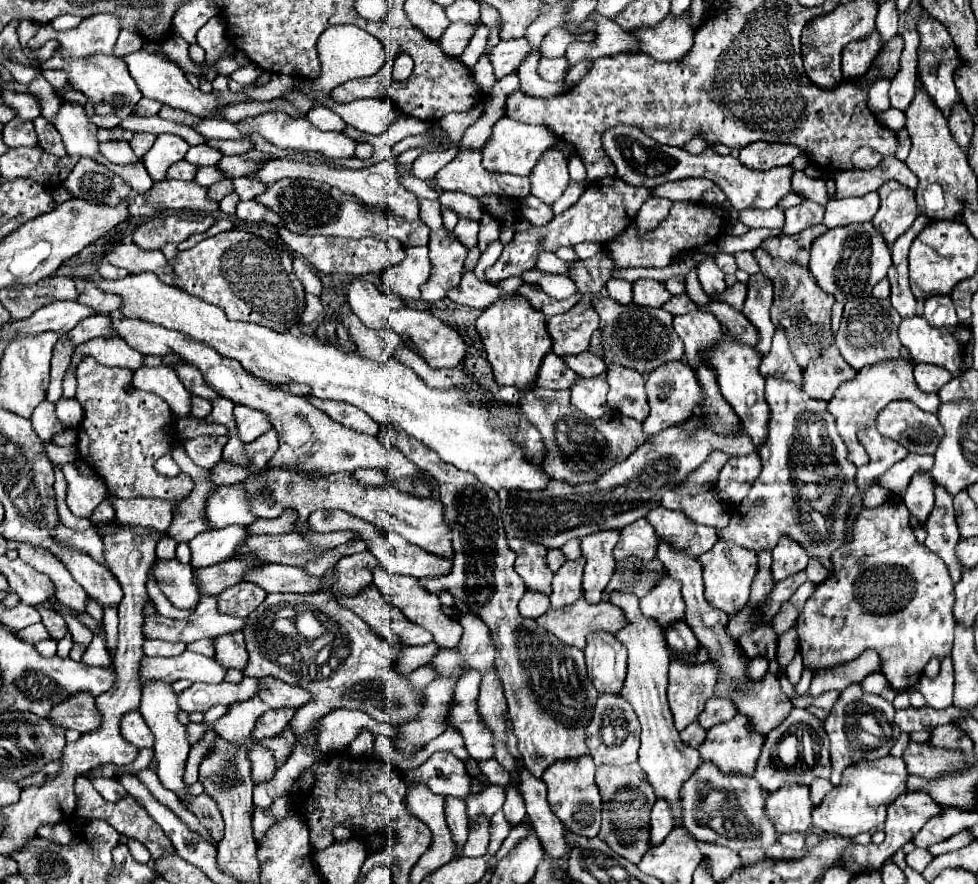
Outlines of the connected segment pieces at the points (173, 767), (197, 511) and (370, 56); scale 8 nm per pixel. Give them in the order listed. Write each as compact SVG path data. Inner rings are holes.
M152 680L146 682L142 686L142 700L140 700L140 714L144 716L148 728L152 730L154 738L156 738L156 746L154 746L154 760L156 760L156 774L162 782L164 788L172 790L182 802L190 800L190 792L188 792L188 784L184 782L184 770L186 770L186 758L190 752L190 742L188 742L188 734L186 734L186 726L178 722L178 696L172 690L172 684L162 682L162 680Z
M178 444L174 448L172 458L176 460L176 464L180 466L180 470L184 474L188 474L194 482L192 492L180 502L178 506L178 514L174 514L174 526L170 526L170 530L166 532L170 538L174 538L176 542L190 542L194 536L198 536L200 532L210 530L208 520L204 516L206 510L206 502L208 498L216 492L216 484L212 482L212 472L208 468L196 466L184 452L184 448Z
M330 26L328 30L322 32L317 42L317 50L324 68L322 68L320 78L314 80L314 88L318 92L318 100L324 100L324 102L330 102L328 92L336 88L338 84L352 78L372 76L384 64L382 42L358 26Z

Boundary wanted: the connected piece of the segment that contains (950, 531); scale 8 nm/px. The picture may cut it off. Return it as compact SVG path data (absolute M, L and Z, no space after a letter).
M936 484L934 494L936 494L936 504L926 520L928 538L924 544L930 552L938 554L944 560L944 564L948 566L950 578L958 582L958 578L962 576L962 566L958 566L958 558L954 554L954 548L960 540L958 524L954 518L954 504L952 504L954 496L946 492L946 488L940 484Z

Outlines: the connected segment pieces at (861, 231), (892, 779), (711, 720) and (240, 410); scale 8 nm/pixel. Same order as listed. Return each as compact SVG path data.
M872 222L830 228L818 236L810 248L810 272L816 278L816 284L842 304L870 296L872 288L886 276L890 266L890 248Z
M886 756L874 762L858 762L852 764L844 770L842 774L842 782L824 796L822 804L816 806L812 810L812 826L820 828L824 832L832 832L838 836L846 836L852 838L860 832L870 832L876 830L884 824L884 814L886 814L886 806L904 790L904 780L906 774L898 774L898 770L890 770L888 772L888 758L890 762L896 762L898 758Z
M710 698L710 702L706 702L706 710L698 716L698 722L704 726L704 728L712 728L714 724L720 724L720 722L728 722L736 716L736 704L726 700L726 698Z
M236 404L234 406L234 418L238 424L238 436L242 438L242 442L254 442L258 436L266 434L268 430L272 430L272 422L268 420L268 414Z

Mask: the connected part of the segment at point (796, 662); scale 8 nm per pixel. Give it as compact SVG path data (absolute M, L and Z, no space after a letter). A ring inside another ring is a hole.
M798 652L798 654L794 656L794 660L790 662L790 666L786 668L786 676L788 676L788 680L790 680L792 684L796 684L796 682L800 680L802 668L804 668L804 662L802 662L802 654Z

